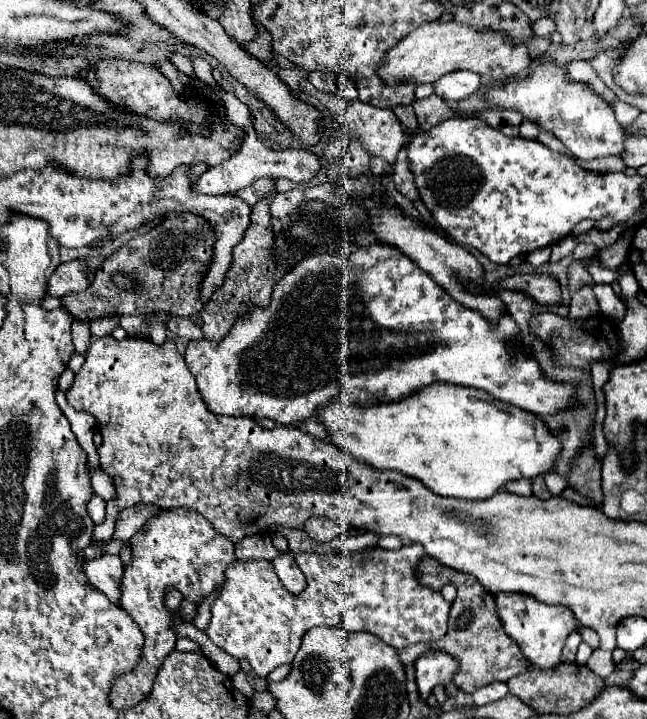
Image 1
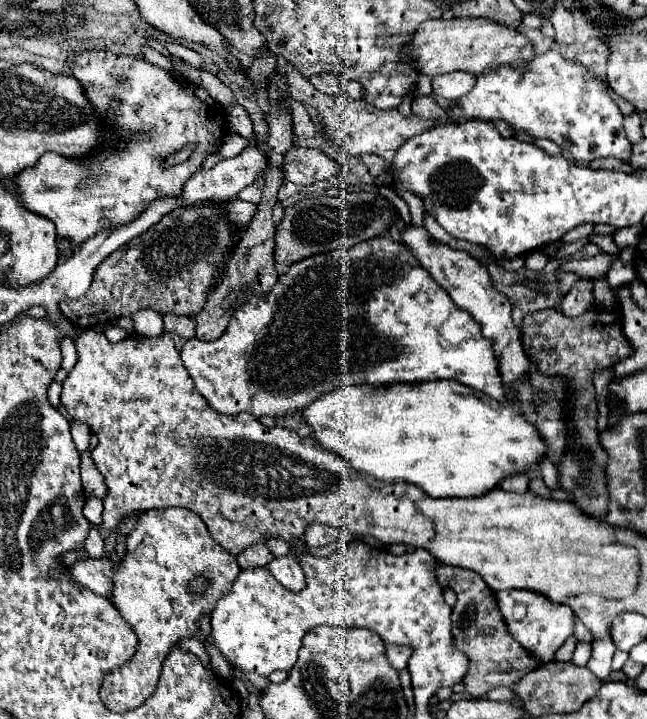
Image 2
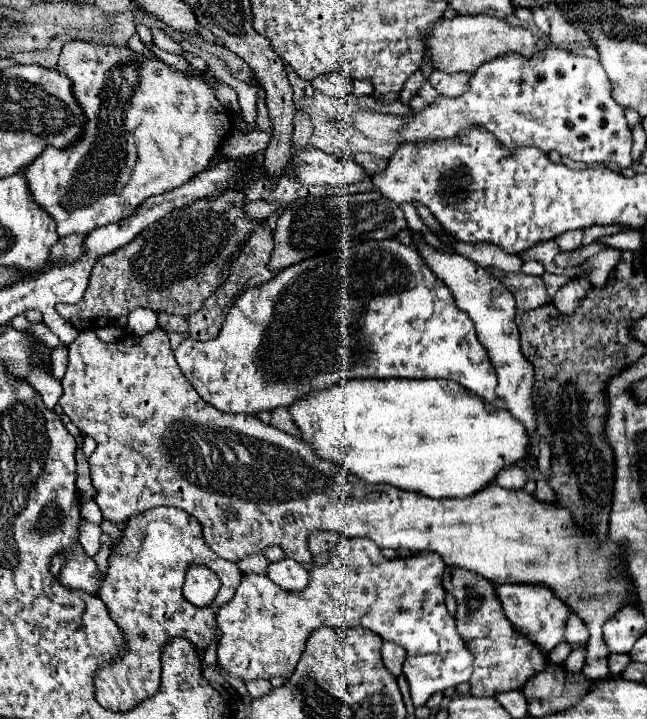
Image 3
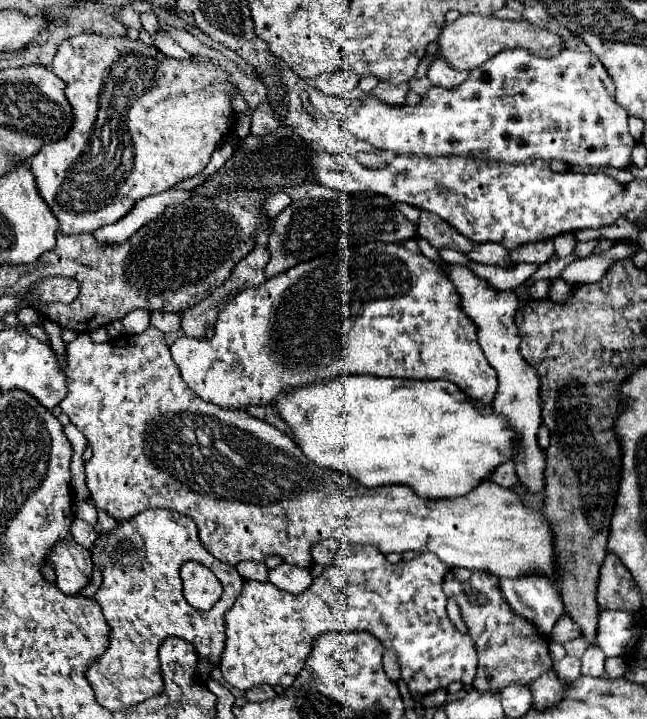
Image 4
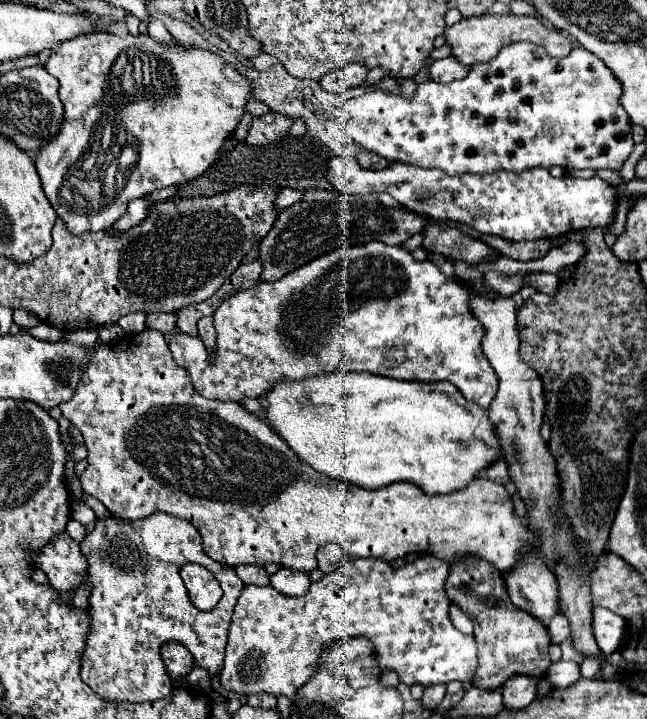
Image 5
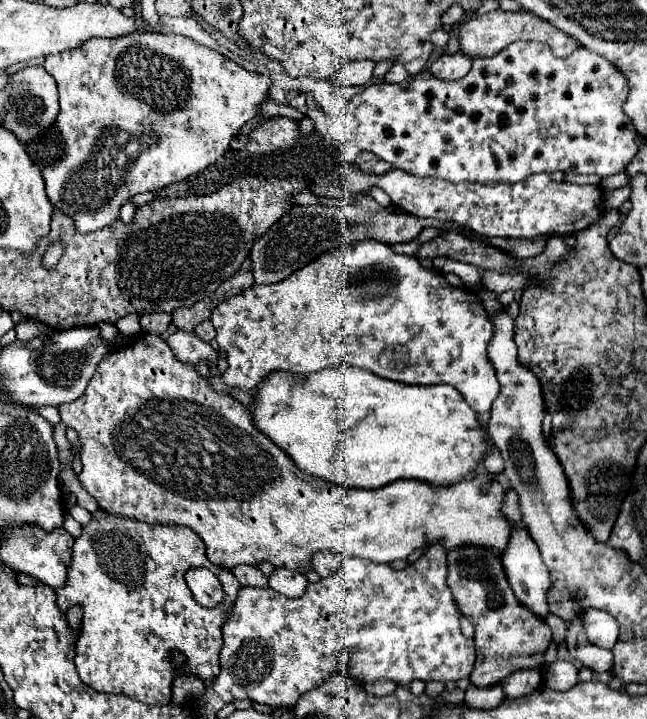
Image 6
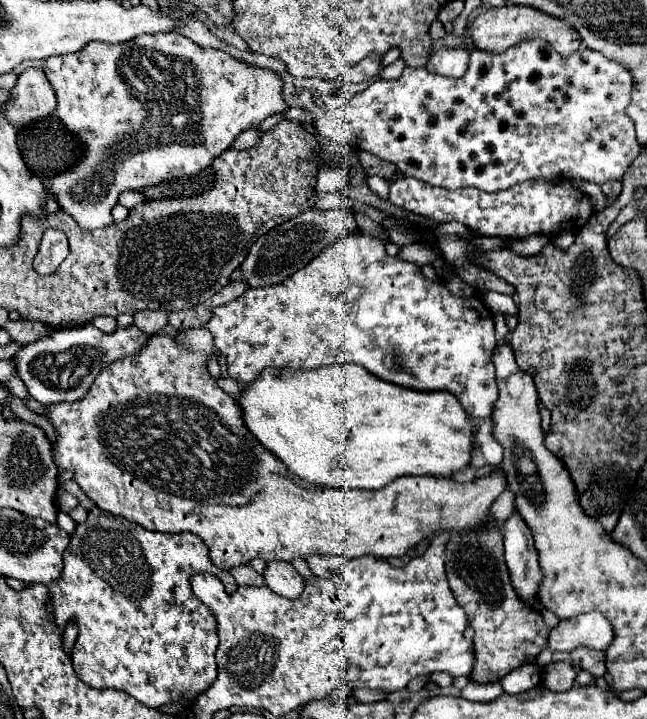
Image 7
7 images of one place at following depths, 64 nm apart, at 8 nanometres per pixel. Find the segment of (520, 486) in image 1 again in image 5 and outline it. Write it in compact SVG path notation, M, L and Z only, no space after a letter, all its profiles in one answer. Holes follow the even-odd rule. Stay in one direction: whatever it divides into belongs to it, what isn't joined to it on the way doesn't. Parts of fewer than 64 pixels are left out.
M502 458L494 460L488 468L486 468L486 476L498 484L504 484L508 480L508 470L506 470L506 462Z

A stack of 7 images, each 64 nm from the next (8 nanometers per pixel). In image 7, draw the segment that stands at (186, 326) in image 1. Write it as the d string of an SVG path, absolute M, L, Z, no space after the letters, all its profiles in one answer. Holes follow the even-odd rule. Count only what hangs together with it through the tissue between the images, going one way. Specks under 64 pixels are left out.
M138 310L134 312L134 326L154 336L168 324L168 316L162 310Z

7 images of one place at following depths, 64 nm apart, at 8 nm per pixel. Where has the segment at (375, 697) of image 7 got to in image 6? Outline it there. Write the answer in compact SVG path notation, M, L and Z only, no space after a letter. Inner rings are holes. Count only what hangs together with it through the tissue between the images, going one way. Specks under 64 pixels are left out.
M376 680L376 684L368 684L364 690L370 692L372 696L388 696L396 690L396 686L388 684L388 680Z

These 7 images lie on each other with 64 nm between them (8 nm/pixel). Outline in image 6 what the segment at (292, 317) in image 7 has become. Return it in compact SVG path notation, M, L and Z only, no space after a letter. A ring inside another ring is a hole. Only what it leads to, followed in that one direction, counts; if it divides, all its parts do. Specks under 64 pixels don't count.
M362 240L362 242L352 242L350 246L340 246L336 250L328 250L324 252L320 258L316 258L312 264L296 270L292 276L288 276L286 280L278 282L278 284L268 284L268 286L252 286L240 294L236 294L234 298L228 298L224 302L220 302L216 306L216 310L212 312L212 324L216 328L216 342L218 348L226 352L226 360L228 360L228 368L226 372L208 378L210 384L214 388L218 388L220 392L226 392L228 388L236 386L236 388L244 388L244 390L254 390L256 384L260 380L264 380L268 376L268 372L272 370L288 370L294 374L310 374L322 368L334 368L334 366L358 366L364 370L370 370L372 374L380 376L380 378L388 378L394 382L402 382L402 384L416 384L416 386L436 386L436 384L448 384L452 388L456 388L464 400L470 404L470 408L476 414L486 414L490 412L492 402L498 396L498 382L496 382L496 372L494 366L488 358L488 344L494 338L494 324L492 320L488 320L488 314L484 310L484 304L480 300L480 296L474 290L456 290L452 288L446 278L442 274L438 274L436 270L426 270L420 266L420 262L412 256L404 256L404 254L394 254L390 250L388 244L376 242L376 240ZM370 280L384 280L388 290L382 294L368 294L370 286L366 286Z

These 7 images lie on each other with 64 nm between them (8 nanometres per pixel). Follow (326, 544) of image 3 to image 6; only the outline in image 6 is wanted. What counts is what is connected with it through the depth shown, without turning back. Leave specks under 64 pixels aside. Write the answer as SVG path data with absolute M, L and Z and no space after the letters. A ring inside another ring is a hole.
M316 552L312 556L312 568L320 574L320 578L328 578L340 570L344 558L334 552Z

